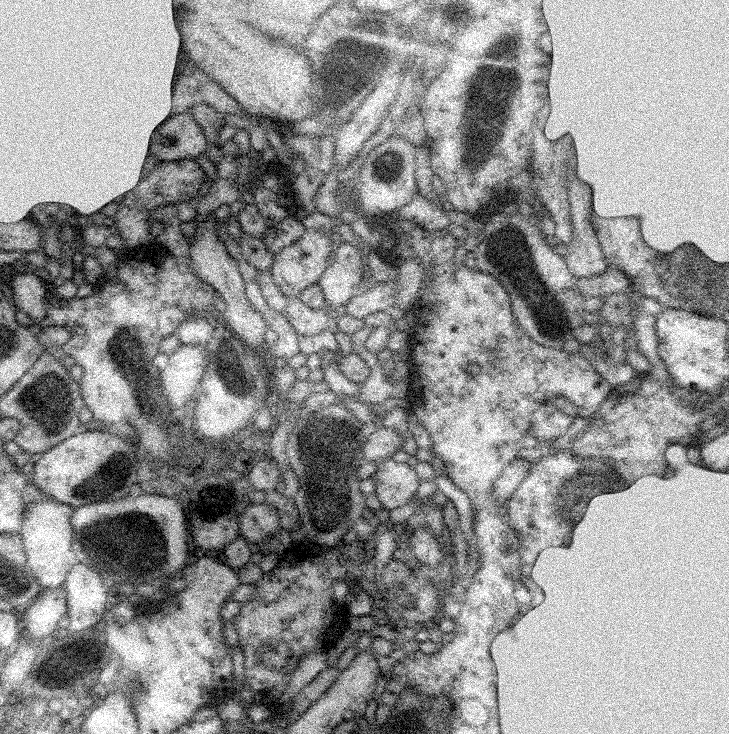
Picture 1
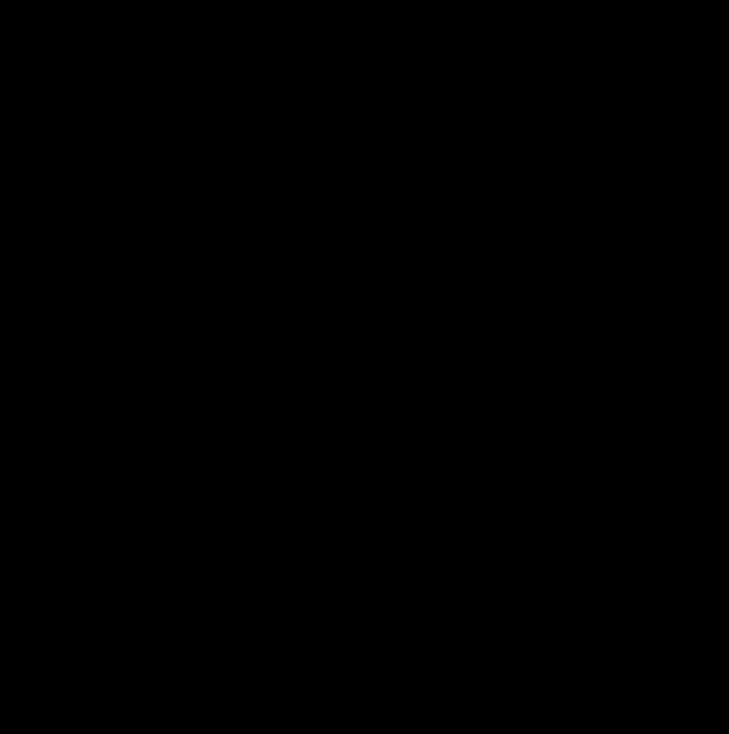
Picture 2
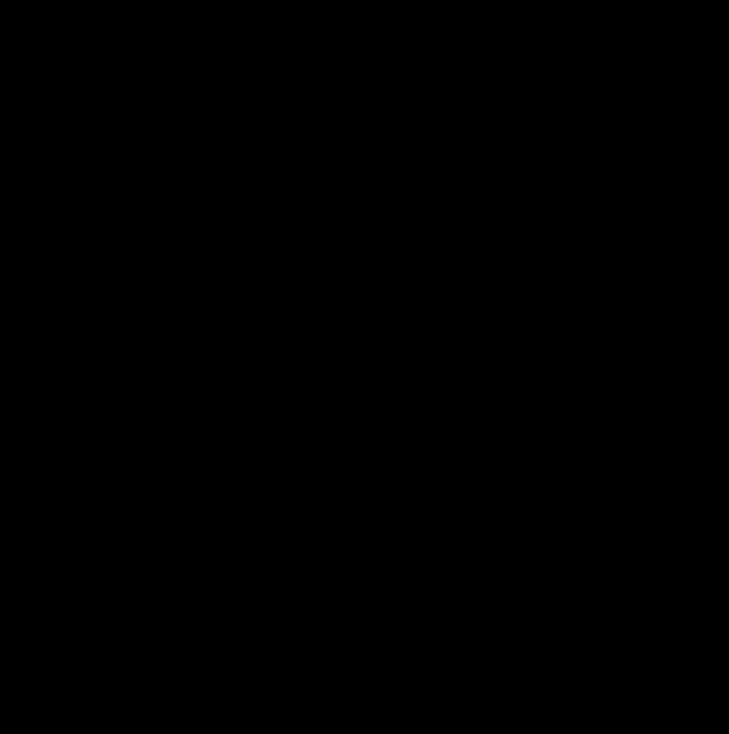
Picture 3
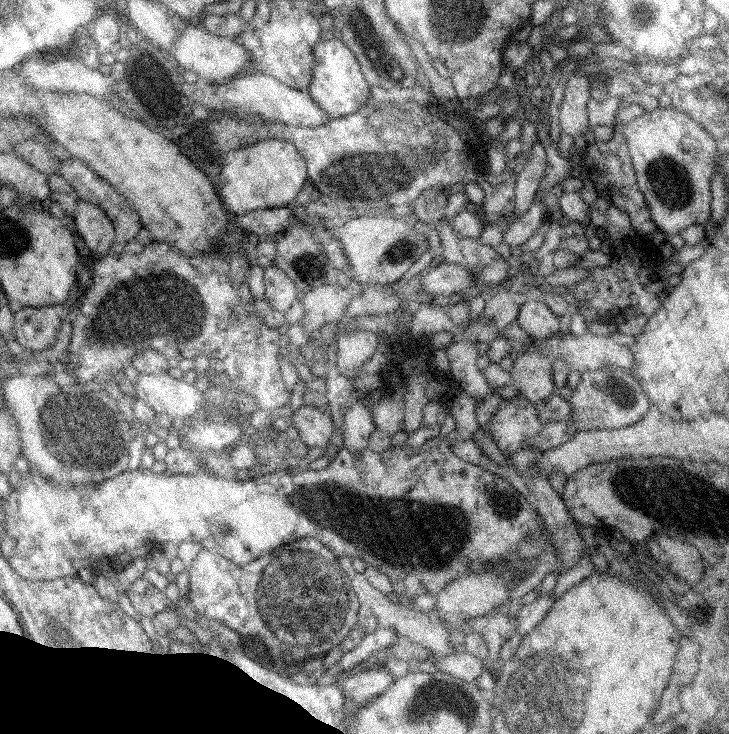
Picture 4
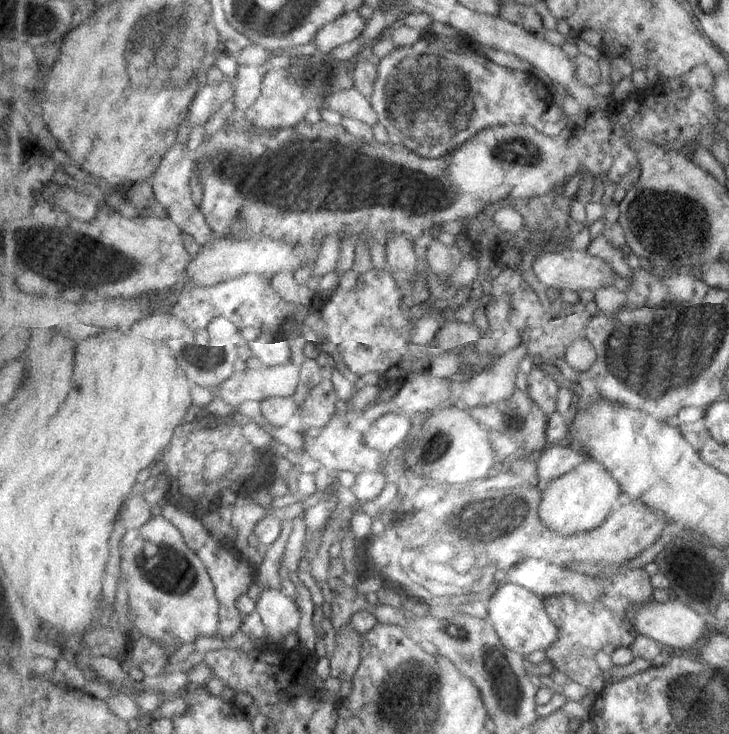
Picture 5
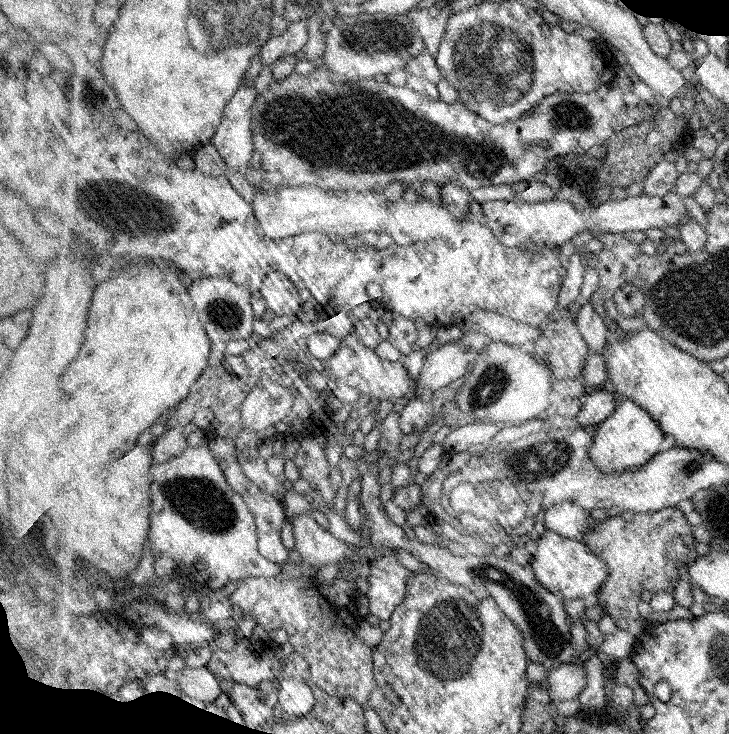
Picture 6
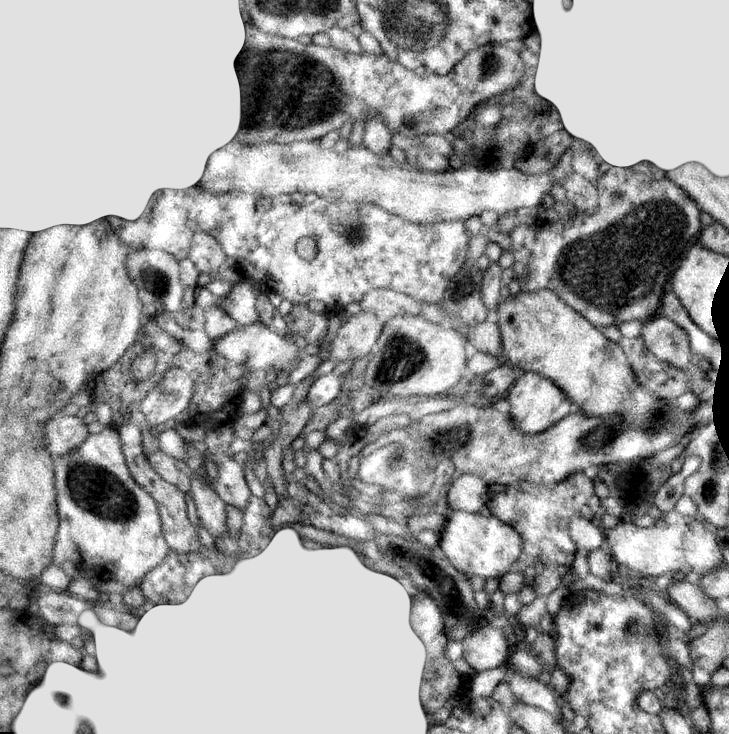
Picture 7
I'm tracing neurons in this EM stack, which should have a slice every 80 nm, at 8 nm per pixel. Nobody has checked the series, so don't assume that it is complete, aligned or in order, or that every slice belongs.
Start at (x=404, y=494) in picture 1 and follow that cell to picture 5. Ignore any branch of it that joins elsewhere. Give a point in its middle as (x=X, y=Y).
(x=441, y=259)

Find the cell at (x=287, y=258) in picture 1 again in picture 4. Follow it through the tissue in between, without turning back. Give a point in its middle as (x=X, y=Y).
(x=535, y=319)

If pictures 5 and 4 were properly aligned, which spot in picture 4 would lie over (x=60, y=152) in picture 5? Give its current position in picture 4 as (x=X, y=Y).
(x=672, y=605)

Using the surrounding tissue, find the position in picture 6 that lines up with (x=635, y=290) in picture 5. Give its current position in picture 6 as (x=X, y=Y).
(x=725, y=239)

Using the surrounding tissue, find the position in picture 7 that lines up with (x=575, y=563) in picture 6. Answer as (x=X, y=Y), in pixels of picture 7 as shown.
(x=483, y=539)

